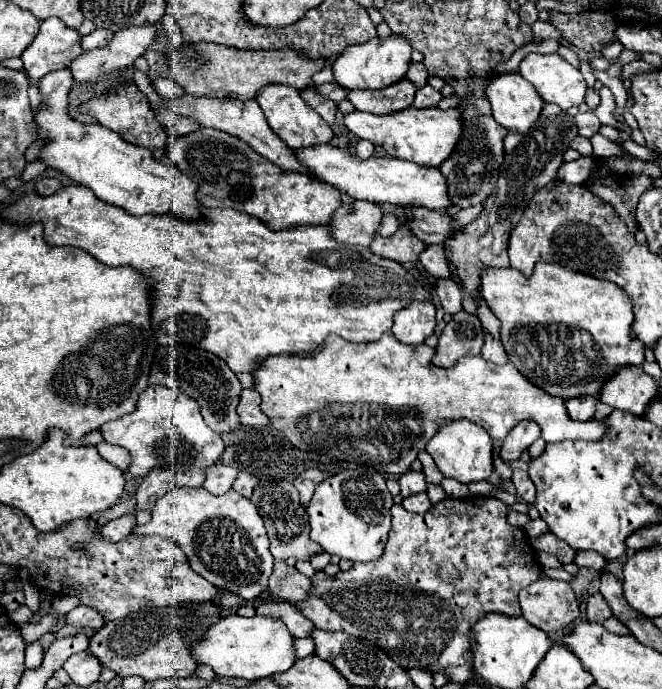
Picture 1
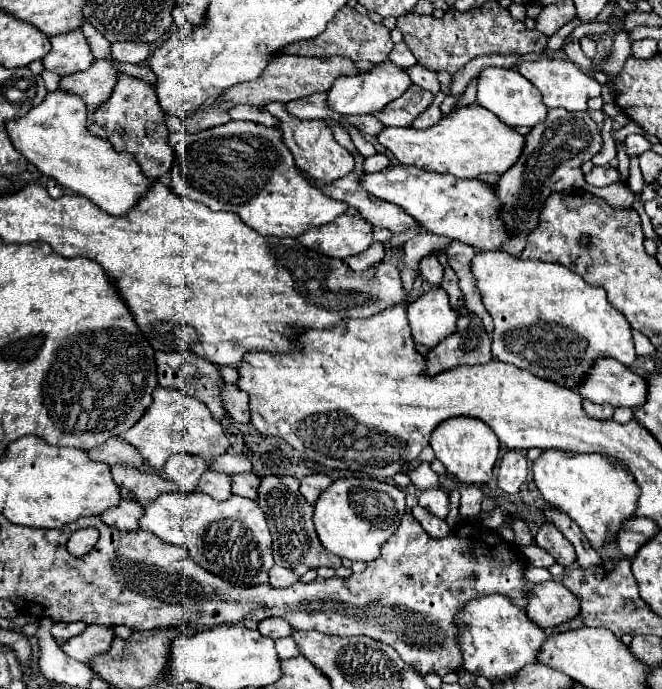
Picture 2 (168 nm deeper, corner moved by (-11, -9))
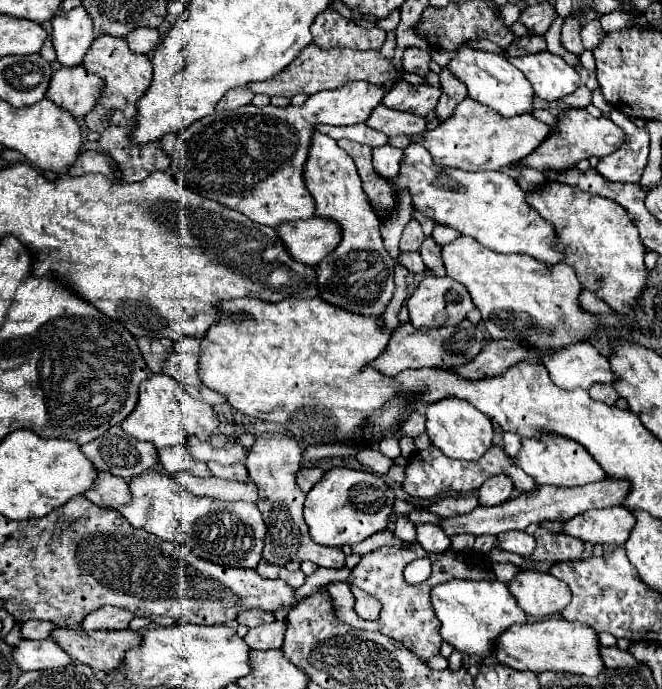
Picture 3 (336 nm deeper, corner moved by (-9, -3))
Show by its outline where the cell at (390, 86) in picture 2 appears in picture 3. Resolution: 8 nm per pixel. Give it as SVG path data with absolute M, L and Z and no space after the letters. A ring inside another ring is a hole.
M351 82L341 88L317 92L309 96L301 106L241 106L237 110L217 110L211 116L191 124L187 130L179 134L177 148L171 156L171 172L177 182L185 182L185 186L203 198L217 200L227 208L233 208L247 218L255 220L257 224L277 226L289 220L305 220L315 214L315 202L305 188L303 182L303 166L309 154L311 138L317 124L331 124L331 126L351 126L365 122L373 108L381 104L385 92L381 86L369 82Z

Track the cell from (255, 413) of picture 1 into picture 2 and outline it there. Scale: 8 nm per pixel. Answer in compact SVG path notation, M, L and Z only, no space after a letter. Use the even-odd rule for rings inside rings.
M225 384L221 396L223 396L223 402L225 402L227 414L231 414L231 418L235 422L241 422L241 424L249 424L251 422L249 398L247 398L247 394L243 394L243 390L239 390L233 384Z

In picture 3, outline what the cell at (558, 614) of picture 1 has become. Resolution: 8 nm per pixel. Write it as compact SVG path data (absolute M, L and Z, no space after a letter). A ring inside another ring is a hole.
M535 568L519 570L507 588L517 604L535 618L557 614L571 602L571 592L565 582Z

